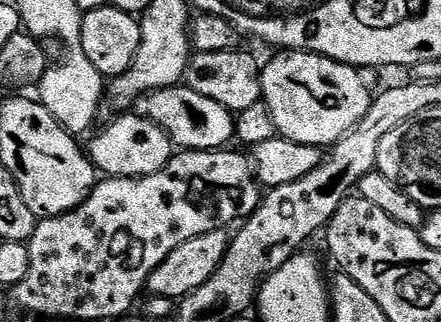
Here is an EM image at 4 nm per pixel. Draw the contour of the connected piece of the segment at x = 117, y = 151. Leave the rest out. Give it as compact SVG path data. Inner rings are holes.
M123 112L116 122L111 122L89 146L89 157L100 175L108 178L140 178L153 172L161 172L173 157L171 137L157 124L134 112Z

